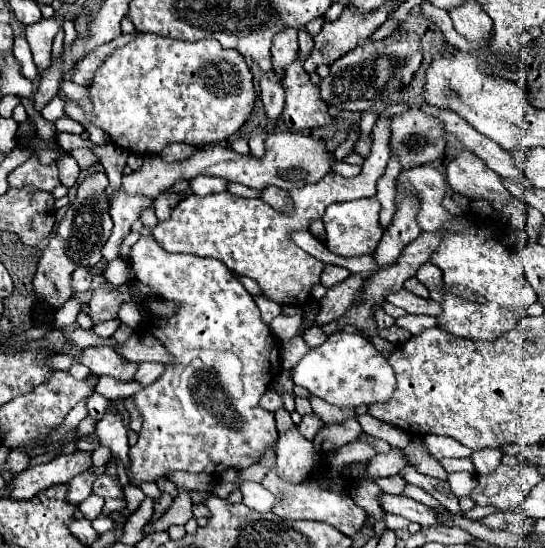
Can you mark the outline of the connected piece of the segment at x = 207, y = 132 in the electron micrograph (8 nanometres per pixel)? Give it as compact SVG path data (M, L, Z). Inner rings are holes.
M141 33L141 37L117 47L111 55L107 55L95 71L91 85L85 85L85 89L93 103L93 111L87 115L75 99L65 97L65 115L81 125L95 125L103 129L119 147L143 157L159 155L165 145L175 141L195 147L219 143L239 131L239 127L247 121L255 101L253 75L237 51L223 49L219 41L213 39L189 43L153 33Z

